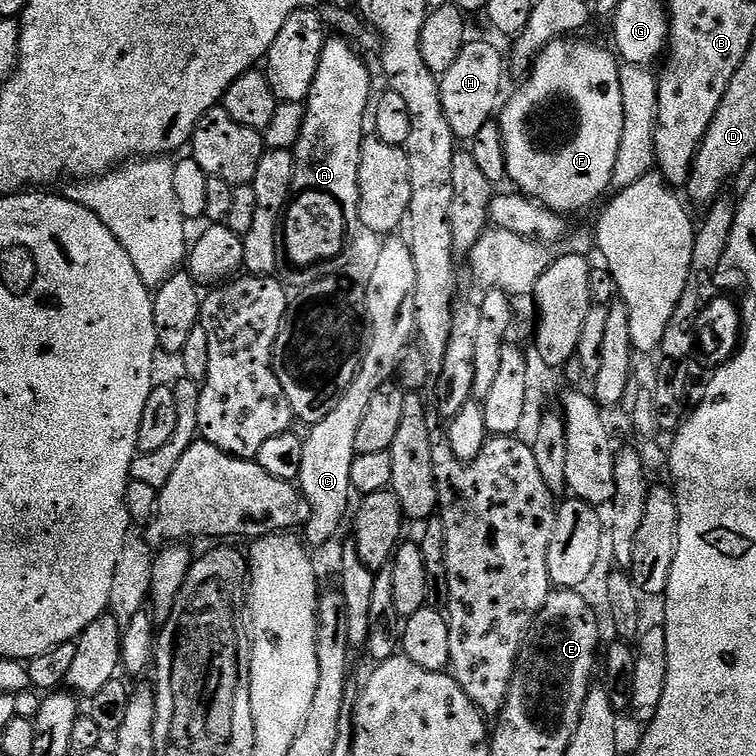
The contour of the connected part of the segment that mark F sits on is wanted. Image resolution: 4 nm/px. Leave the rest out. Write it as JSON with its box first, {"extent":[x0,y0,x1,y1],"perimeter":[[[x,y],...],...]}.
{"extent":[498,38,624,214],"perimeter":[[[565,38],[556,40],[552,44],[547,44],[540,52],[540,57],[532,65],[531,72],[523,77],[524,85],[507,100],[499,109],[498,123],[502,130],[502,138],[506,146],[506,166],[508,167],[508,180],[523,195],[540,201],[550,210],[561,214],[568,212],[580,212],[583,208],[588,208],[604,191],[612,188],[612,175],[614,174],[614,162],[618,162],[618,146],[622,146],[622,130],[624,129],[624,99],[622,98],[622,82],[620,81],[621,61],[617,59],[611,51],[599,48],[596,44],[587,44],[580,38]]]}

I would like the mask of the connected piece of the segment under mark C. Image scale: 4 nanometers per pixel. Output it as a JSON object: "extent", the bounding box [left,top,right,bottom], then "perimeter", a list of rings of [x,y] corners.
{"extent":[298,238,418,546],"perimeter":[[[388,238],[384,245],[380,248],[380,253],[376,256],[376,261],[372,264],[372,273],[368,276],[368,289],[365,290],[364,296],[362,292],[362,312],[366,317],[366,328],[367,328],[367,336],[366,336],[366,347],[363,349],[362,355],[360,357],[360,369],[356,371],[356,377],[354,378],[354,382],[351,386],[346,390],[346,394],[342,394],[342,398],[338,402],[338,406],[334,406],[334,410],[330,410],[330,414],[326,414],[326,418],[322,418],[322,422],[318,422],[317,424],[311,425],[307,429],[308,436],[305,435],[303,437],[304,449],[302,450],[302,470],[300,471],[300,478],[298,481],[298,487],[300,489],[301,494],[304,495],[304,503],[307,504],[309,514],[308,514],[308,522],[303,525],[302,528],[302,536],[305,541],[309,545],[317,546],[328,539],[332,539],[337,537],[338,528],[340,523],[343,520],[346,520],[348,516],[348,501],[353,499],[354,493],[352,491],[352,487],[350,486],[350,466],[354,462],[354,458],[356,457],[356,451],[354,450],[354,437],[358,435],[358,425],[362,423],[362,417],[366,415],[366,410],[370,407],[370,401],[374,399],[374,390],[378,390],[378,386],[386,386],[390,383],[390,381],[397,375],[398,369],[402,364],[402,357],[405,355],[404,347],[407,346],[408,343],[413,343],[414,337],[416,336],[416,311],[414,310],[414,290],[416,289],[416,283],[418,282],[418,270],[416,269],[416,263],[414,262],[414,258],[412,257],[412,251],[410,250],[410,246],[408,245],[407,239],[400,238],[400,240],[392,240],[396,238]]]}

